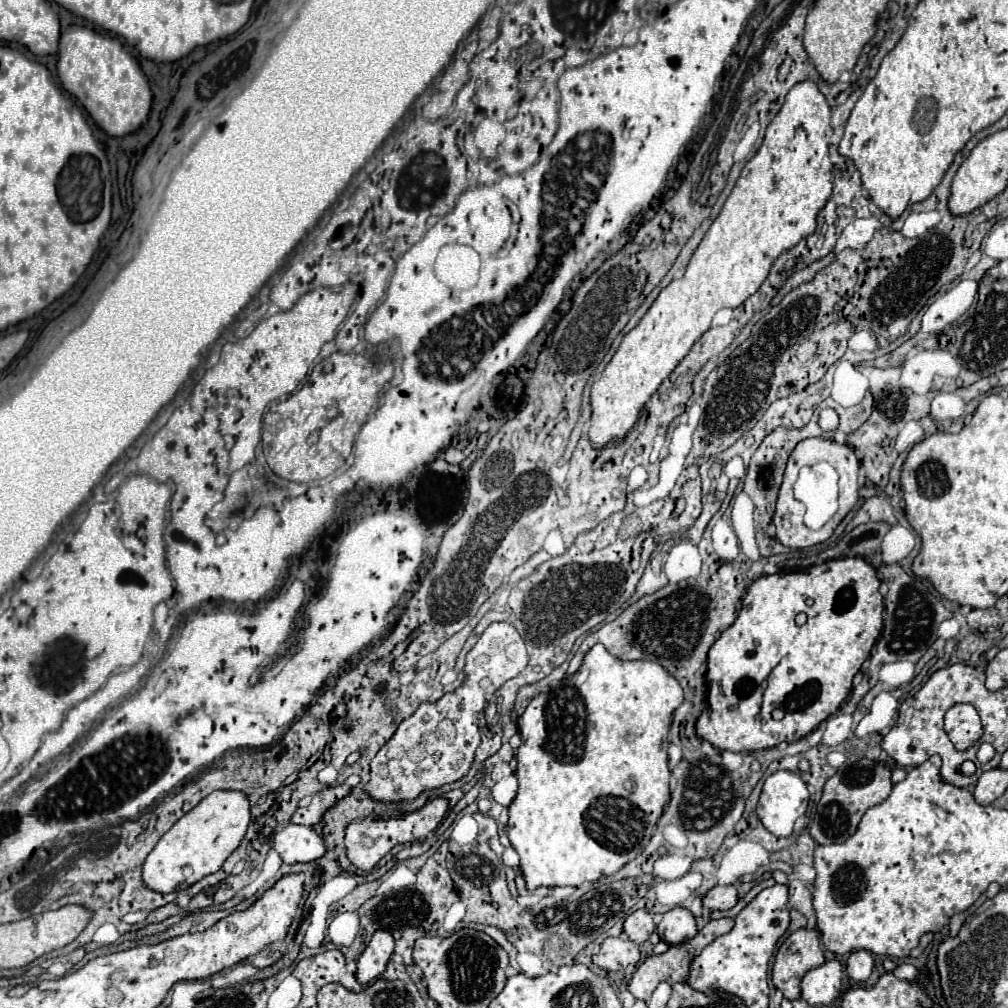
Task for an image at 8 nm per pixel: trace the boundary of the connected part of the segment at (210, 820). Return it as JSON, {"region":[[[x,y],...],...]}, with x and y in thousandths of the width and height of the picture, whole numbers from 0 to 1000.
{"region":[[[216,783],[202,791],[192,803],[188,803],[171,822],[157,834],[141,858],[141,872],[147,882],[157,886],[169,886],[185,882],[200,870],[216,864],[226,848],[238,838],[248,818],[248,797],[240,785]]]}

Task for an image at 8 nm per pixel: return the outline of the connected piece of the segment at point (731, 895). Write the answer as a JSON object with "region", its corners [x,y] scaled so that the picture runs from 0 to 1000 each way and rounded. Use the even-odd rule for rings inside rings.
{"region":[[[722,878],[722,880],[706,880],[698,890],[696,890],[696,898],[700,902],[724,902],[730,898],[730,880]]]}

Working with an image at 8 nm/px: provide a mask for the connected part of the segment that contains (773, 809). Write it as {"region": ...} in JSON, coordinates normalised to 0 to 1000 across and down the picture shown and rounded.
{"region":[[[786,765],[766,767],[756,781],[750,807],[770,830],[784,830],[788,814],[800,807],[804,789],[800,777]]]}

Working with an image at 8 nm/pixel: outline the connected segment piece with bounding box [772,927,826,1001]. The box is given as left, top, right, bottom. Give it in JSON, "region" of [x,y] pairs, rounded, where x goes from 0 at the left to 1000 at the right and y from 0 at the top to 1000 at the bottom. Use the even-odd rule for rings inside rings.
{"region":[[[792,922],[780,930],[774,938],[768,959],[766,959],[766,975],[772,979],[780,991],[794,989],[794,971],[808,959],[817,955],[817,945],[813,939],[813,924],[808,922]]]}

